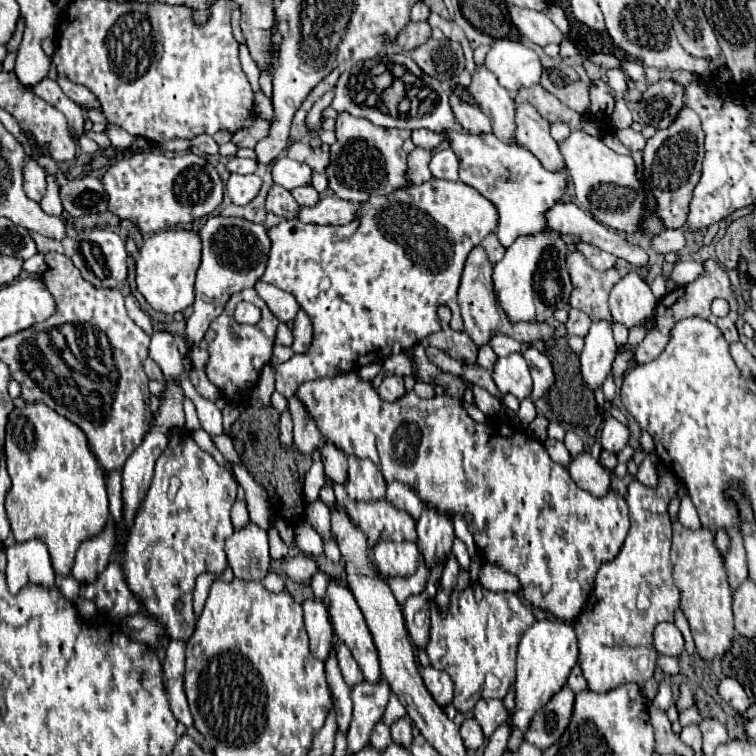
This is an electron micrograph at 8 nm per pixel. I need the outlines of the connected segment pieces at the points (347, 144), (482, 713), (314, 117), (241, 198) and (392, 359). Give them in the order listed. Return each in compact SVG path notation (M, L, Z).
M339 114L337 118L337 142L331 146L331 164L327 168L329 188L343 200L349 202L365 202L371 194L391 194L399 188L409 188L411 182L407 180L407 154L403 152L403 142L409 138L407 130L397 128L375 128L369 120L359 120L347 114Z
M483 698L475 704L473 716L481 724L485 738L489 738L497 730L499 724L511 718L511 714L503 708L501 700L483 700Z
M327 92L327 94L323 94L323 96L313 104L313 108L309 110L309 114L307 114L307 118L305 118L307 130L319 130L319 128L321 128L321 124L325 122L323 110L331 106L331 100L333 100L333 92Z
M231 174L229 182L227 182L227 194L231 198L233 204L249 204L257 192L261 188L261 178L255 176L255 174L249 174L249 176L243 176L243 174Z
M395 354L389 356L387 360L383 360L383 376L415 376L415 368L411 364L411 360L405 354Z

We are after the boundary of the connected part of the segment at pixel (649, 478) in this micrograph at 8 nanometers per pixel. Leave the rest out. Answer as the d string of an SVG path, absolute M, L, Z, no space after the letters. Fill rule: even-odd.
M651 452L645 456L643 464L639 466L639 472L637 472L637 480L643 484L643 486L649 486L649 488L655 488L657 486L657 472L655 472L655 460L657 456Z

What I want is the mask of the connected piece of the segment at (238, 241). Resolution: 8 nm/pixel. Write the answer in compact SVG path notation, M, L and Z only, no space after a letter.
M211 216L199 232L203 242L203 260L197 270L195 280L195 312L187 320L187 344L199 344L205 336L209 324L223 312L227 300L245 290L253 288L255 282L263 276L271 240L263 224L249 222L245 218L223 218Z

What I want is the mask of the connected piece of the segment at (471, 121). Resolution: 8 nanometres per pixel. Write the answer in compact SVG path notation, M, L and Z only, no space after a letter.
M451 94L449 100L451 100L451 108L455 112L457 122L467 132L471 132L471 134L487 134L487 132L491 132L491 120L477 106L461 102L455 94Z

